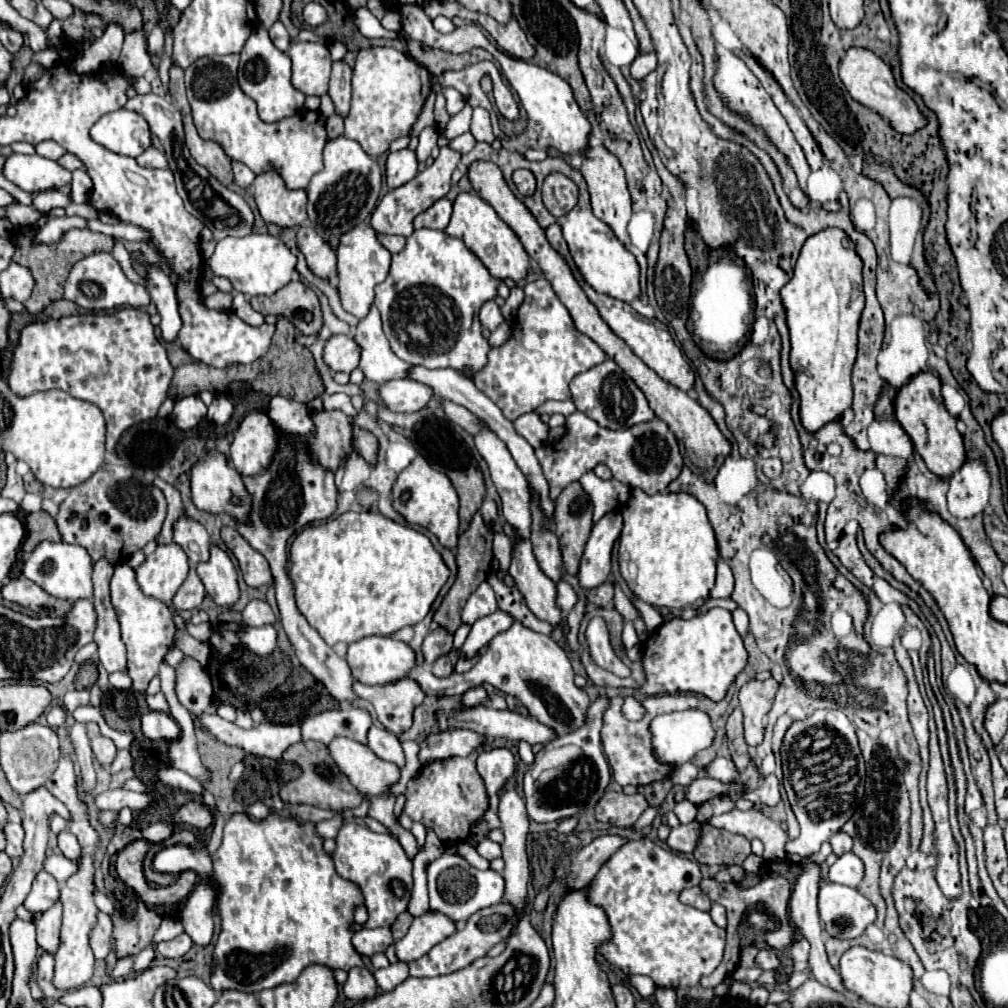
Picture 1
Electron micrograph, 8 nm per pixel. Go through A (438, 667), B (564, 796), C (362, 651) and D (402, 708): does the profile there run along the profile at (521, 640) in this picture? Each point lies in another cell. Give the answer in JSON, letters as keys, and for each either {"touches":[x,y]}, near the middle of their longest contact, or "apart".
{"A":{"touches":[439,676]},"B":{"touches":[578,727]},"C":{"touches":[409,671]},"D":{"touches":[417,683]}}

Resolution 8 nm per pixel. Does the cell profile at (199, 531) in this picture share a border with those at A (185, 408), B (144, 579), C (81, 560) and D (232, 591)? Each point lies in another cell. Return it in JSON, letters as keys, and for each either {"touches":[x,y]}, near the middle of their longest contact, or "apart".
{"A":"apart","B":{"touches":[183,551]},"C":"apart","D":{"touches":[209,555]}}

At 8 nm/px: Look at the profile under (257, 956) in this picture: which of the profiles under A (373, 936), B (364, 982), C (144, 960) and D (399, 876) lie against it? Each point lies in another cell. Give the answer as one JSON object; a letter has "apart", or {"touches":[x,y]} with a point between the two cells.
{"A":{"touches":[353,944]},"B":{"touches":[355,966]},"C":"apart","D":{"touches":[347,879]}}

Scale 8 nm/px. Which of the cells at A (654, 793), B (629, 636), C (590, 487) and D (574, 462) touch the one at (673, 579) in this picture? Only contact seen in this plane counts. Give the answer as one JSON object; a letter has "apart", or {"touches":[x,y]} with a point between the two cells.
{"A":"apart","B":"apart","C":{"touches":[627,500]},"D":{"touches":[648,493]}}

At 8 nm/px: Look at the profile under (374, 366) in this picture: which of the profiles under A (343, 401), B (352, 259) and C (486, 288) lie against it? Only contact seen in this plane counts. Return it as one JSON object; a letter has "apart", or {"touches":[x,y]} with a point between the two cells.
{"A":"apart","B":{"touches":[367,314]},"C":{"touches":[379,312]}}

